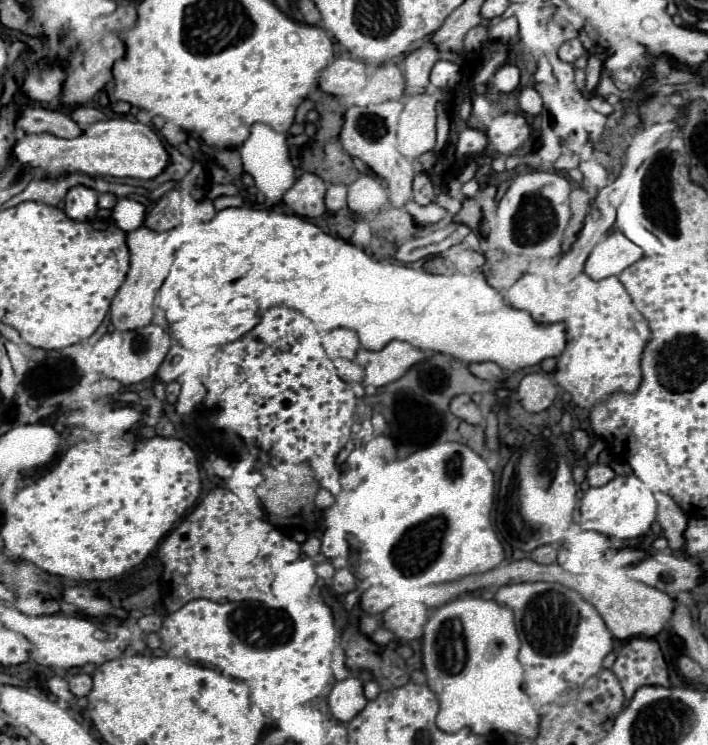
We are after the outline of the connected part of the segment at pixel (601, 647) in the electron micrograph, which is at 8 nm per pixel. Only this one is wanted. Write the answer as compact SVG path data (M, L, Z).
M517 583L505 585L495 599L515 613L515 627L521 639L519 663L525 669L525 693L533 703L547 705L565 689L579 689L585 681L603 671L612 671L613 637L601 615L577 591L559 583Z

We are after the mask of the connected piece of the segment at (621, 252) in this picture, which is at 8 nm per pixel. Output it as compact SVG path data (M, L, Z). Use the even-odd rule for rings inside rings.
M611 231L593 247L585 263L585 273L591 279L605 279L619 275L641 257L643 249L639 245L629 241L621 231Z

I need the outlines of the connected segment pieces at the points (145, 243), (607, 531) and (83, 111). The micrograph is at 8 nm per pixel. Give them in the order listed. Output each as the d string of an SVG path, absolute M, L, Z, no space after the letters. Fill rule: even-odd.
M139 227L127 233L127 247L131 253L129 273L111 303L111 323L119 331L139 329L151 323L153 313L155 313L155 305L153 305L155 293L161 289L163 281L167 279L171 257L173 257L173 253L169 253L169 247L167 247L167 233L157 233L149 227Z
M615 477L603 487L589 487L581 499L581 529L597 531L613 539L637 539L645 535L655 521L657 501L653 491L641 481L642 477Z
M81 105L81 107L75 107L75 109L71 111L71 119L73 119L77 125L81 125L81 127L89 127L89 125L105 119L105 113L99 111L99 109L95 109L95 107Z

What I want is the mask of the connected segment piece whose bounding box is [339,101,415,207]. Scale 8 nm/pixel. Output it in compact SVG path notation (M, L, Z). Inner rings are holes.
M383 101L369 107L349 107L343 115L343 127L339 131L339 145L351 157L361 159L377 177L389 183L389 199L393 207L403 207L411 199L411 183L415 177L413 163L397 151L397 119L403 111L401 101Z

